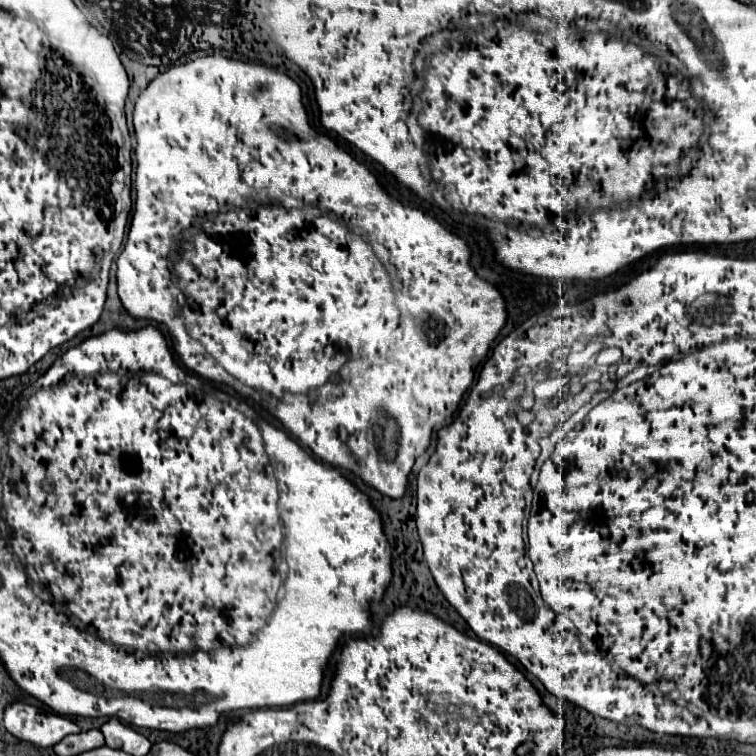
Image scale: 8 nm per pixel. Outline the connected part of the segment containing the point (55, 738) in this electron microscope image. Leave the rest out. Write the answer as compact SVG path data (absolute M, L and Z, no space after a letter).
M23 703L7 707L3 723L11 735L39 747L53 747L67 735L81 731L73 721L61 715Z

